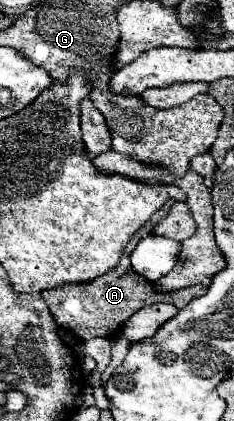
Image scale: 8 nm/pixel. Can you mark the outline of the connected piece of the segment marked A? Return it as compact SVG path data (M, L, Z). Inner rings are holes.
M169 200L161 210L157 210L151 216L151 220L127 244L125 256L121 256L119 264L113 270L109 270L107 274L103 274L103 276L99 276L99 278L95 278L93 282L87 282L87 284L69 284L67 288L53 288L53 290L47 290L47 292L41 294L43 300L47 302L47 306L49 306L49 310L51 310L51 314L53 314L53 318L55 318L59 328L71 332L79 342L85 342L85 340L91 340L91 338L111 338L115 332L123 330L125 320L131 314L135 314L137 310L141 310L145 306L151 306L151 304L163 300L163 302L175 304L177 308L183 308L193 298L197 298L197 296L207 292L205 284L195 284L195 286L189 286L189 288L181 288L177 292L157 292L149 280L145 280L143 276L139 276L131 268L131 262L129 262L129 252L133 252L131 248L135 248L135 244L143 236L153 232L153 228L167 216L171 206L173 206L173 202Z

